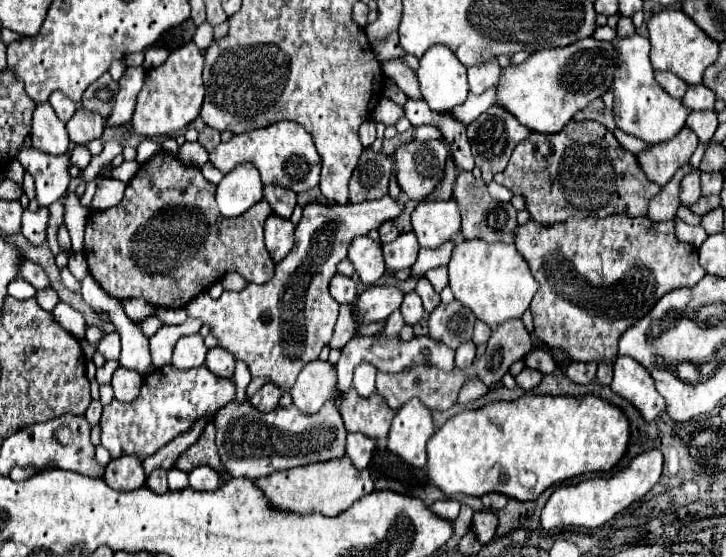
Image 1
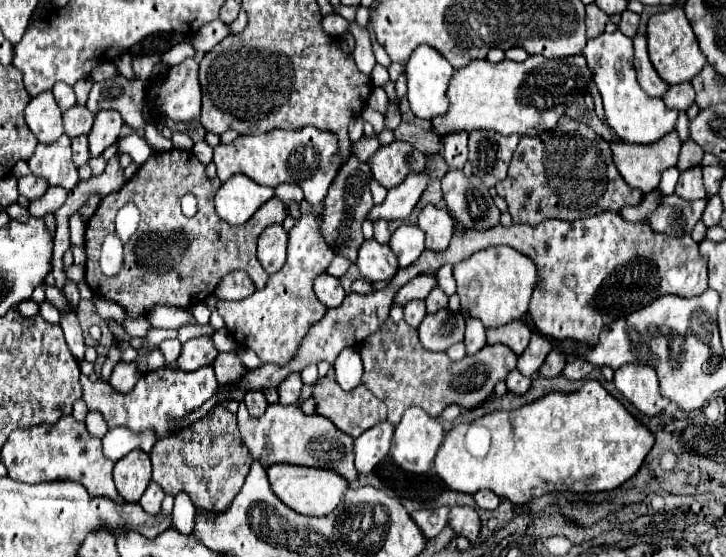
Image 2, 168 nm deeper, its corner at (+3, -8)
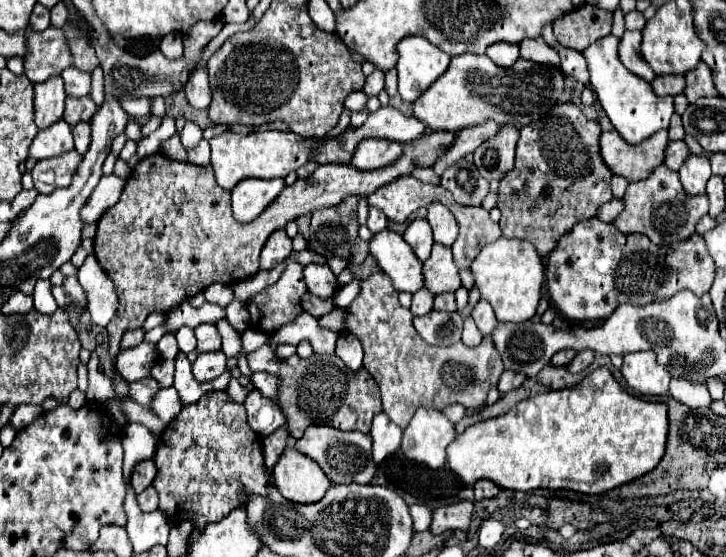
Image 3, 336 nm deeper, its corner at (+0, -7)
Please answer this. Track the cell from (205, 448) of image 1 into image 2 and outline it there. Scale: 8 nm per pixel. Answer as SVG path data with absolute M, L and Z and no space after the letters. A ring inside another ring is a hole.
M224 407L212 409L204 419L176 431L168 439L158 441L152 451L152 479L164 489L164 493L176 495L186 491L196 509L224 511L234 495L244 485L250 471L252 457L242 445L236 415Z

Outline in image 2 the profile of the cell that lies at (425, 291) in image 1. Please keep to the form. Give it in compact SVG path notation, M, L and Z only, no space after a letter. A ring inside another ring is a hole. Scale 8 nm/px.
M434 287L434 289L430 291L428 299L426 299L426 311L428 311L428 313L436 313L436 311L440 311L440 309L444 309L444 307L448 307L448 297L444 295L442 289Z

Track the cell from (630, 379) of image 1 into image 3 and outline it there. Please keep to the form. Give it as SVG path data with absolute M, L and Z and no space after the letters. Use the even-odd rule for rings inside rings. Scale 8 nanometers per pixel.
M633 352L623 358L621 372L637 394L641 396L661 396L669 390L671 374L665 366L659 366L655 360L655 352Z

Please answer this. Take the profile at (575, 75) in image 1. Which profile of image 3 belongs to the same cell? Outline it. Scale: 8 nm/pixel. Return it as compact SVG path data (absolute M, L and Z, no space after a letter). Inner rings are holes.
M485 54L453 56L449 68L415 102L413 116L431 130L463 130L493 118L499 124L525 126L537 122L563 92L563 72L519 58L511 68L499 68Z

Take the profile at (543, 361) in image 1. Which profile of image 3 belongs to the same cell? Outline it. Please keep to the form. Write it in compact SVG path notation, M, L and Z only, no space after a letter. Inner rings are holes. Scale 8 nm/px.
M559 350L559 352L551 358L551 364L553 364L553 366L567 366L575 356L577 356L575 350Z

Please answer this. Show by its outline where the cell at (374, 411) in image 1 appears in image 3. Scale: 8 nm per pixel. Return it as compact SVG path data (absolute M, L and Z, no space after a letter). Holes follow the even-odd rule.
M263 344L255 352L251 352L247 360L253 372L265 370L279 378L277 404L285 414L287 432L295 440L303 436L303 430L311 424L317 426L327 424L337 430L359 430L367 434L371 430L373 416L383 412L381 392L377 382L371 378L371 374L365 368L359 368L357 372L347 370L347 366L343 366L337 354L333 356L313 354L311 358L299 358L295 354L291 358L281 360L277 358L273 346Z

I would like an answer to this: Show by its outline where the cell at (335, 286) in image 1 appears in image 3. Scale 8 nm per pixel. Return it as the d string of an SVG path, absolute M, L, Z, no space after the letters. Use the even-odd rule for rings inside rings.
M307 264L303 268L303 280L307 284L307 290L323 300L331 298L331 294L335 292L337 284L335 284L335 274L331 272L331 268L327 264Z

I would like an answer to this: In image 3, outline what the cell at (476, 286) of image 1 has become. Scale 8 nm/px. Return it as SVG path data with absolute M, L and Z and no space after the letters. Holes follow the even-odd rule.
M499 238L483 246L483 250L473 260L471 270L475 274L475 286L481 290L481 298L491 302L497 320L523 322L535 316L541 300L541 292L543 292L545 266L535 246L531 246L527 240Z

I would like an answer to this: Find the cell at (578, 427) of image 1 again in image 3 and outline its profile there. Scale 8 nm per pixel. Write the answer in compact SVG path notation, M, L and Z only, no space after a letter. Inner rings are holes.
M601 366L577 386L535 394L507 414L469 426L447 448L447 464L467 486L487 478L507 490L529 492L535 488L565 488L581 494L601 494L651 472L663 458L669 436L667 404L645 402L625 392L609 368Z

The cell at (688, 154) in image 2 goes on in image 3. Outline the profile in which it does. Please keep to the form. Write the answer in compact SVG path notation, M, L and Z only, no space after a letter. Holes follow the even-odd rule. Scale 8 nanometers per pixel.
M683 140L669 142L667 150L665 150L665 166L671 168L671 170L679 170L687 156L689 156L689 148Z

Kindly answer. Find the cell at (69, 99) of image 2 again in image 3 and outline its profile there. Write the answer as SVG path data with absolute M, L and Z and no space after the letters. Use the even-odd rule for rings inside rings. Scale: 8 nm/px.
M75 66L63 70L63 80L65 80L65 92L69 96L87 96L91 92L91 74L83 72Z

